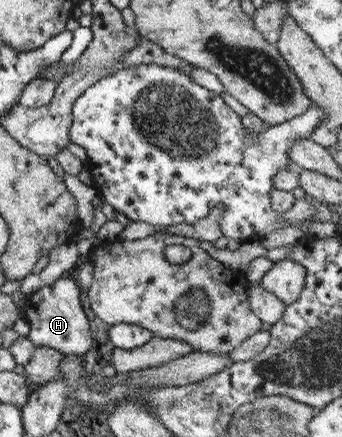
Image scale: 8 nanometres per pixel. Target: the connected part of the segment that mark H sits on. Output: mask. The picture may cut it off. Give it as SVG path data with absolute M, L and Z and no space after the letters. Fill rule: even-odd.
M68 274L32 293L30 302L34 304L34 310L23 310L23 314L31 326L26 337L35 347L50 347L60 353L74 356L84 355L90 350L92 330L82 309L78 285L73 274Z

